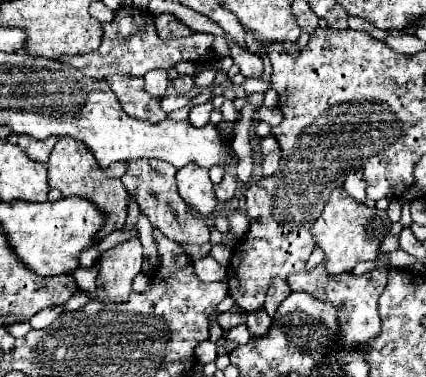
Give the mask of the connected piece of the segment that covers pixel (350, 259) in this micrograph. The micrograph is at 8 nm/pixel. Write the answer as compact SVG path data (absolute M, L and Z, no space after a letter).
M335 189L331 193L321 217L311 227L315 243L325 253L325 267L331 277L351 271L359 261L375 259L379 255L379 245L389 231L391 221L385 211L367 209L367 205L351 199L343 189Z

